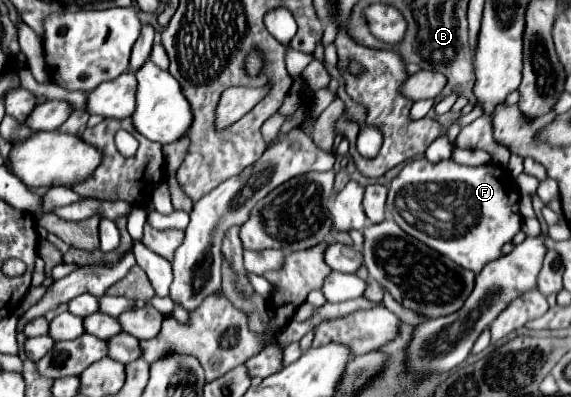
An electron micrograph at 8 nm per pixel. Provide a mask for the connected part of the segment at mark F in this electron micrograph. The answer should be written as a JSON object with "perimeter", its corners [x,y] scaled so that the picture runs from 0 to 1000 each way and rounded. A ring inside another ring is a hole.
{"perimeter":[[[725,401],[711,411],[711,421],[687,451],[676,531],[697,562],[697,572],[715,592],[729,597],[732,607],[743,607],[743,617],[781,642],[806,673],[841,688],[855,657],[865,657],[869,647],[879,642],[879,617],[911,582],[914,542],[907,531],[907,511],[911,511],[911,486],[904,466],[897,461],[893,441],[865,411],[820,421],[820,416],[802,416],[792,401],[771,411]]]}

